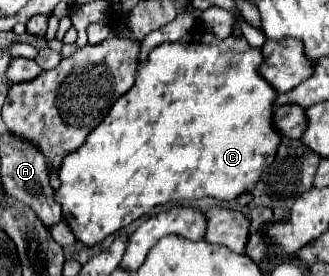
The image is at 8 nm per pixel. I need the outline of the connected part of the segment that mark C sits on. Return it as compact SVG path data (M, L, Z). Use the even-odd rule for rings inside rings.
M191 31L189 35L185 35L183 39L175 41L175 43L161 43L157 45L147 61L139 67L137 71L137 81L135 85L117 99L117 103L111 107L111 111L107 113L107 117L101 121L99 127L95 127L91 131L91 137L87 137L87 141L75 149L75 153L69 153L61 167L59 167L59 181L61 187L55 191L55 201L61 205L63 215L71 215L69 217L69 227L75 233L75 239L81 241L87 247L97 245L99 241L103 241L107 235L115 233L117 229L129 225L131 221L135 221L137 217L145 215L151 207L157 205L165 205L165 203L173 203L173 201L183 201L183 199L201 199L201 197L215 197L221 201L231 201L235 197L239 197L241 193L249 193L255 183L259 181L263 169L267 165L271 165L271 159L275 159L277 147L281 143L281 135L275 131L275 127L271 127L271 113L273 113L273 99L277 97L275 89L257 73L257 67L261 65L261 49L251 49L245 41L245 37L227 37L227 39L215 39L209 33L203 31Z

